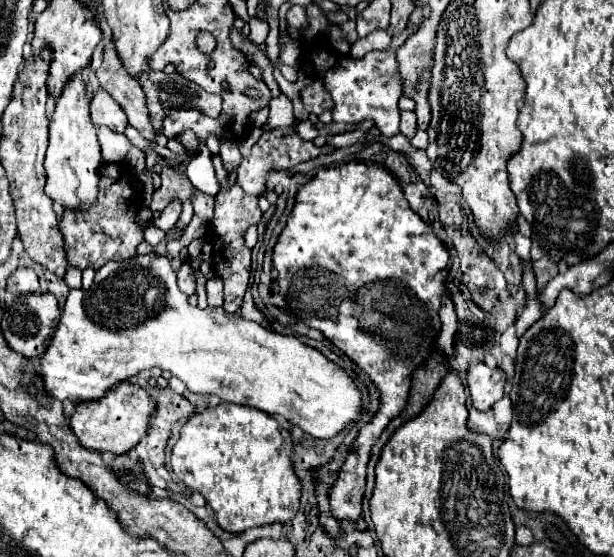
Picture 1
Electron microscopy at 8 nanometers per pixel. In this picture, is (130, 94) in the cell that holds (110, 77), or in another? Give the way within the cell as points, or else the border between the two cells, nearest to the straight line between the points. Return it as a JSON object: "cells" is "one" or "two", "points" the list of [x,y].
{"cells":"one","points":[[122,86]]}

